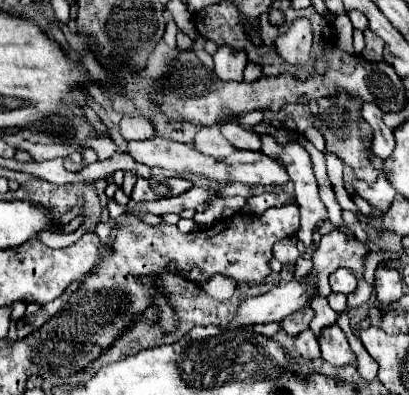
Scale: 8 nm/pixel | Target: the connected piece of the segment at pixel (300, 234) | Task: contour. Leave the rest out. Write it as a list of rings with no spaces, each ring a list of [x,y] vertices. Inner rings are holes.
[[[265,135],[263,139],[263,153],[269,155],[269,157],[275,157],[279,161],[283,161],[291,181],[295,183],[295,199],[297,199],[297,205],[301,209],[301,227],[297,231],[297,239],[305,245],[305,247],[311,247],[313,243],[313,231],[317,229],[317,225],[321,225],[327,217],[327,209],[325,205],[321,203],[319,199],[319,187],[317,187],[317,179],[313,175],[313,167],[311,167],[311,159],[309,159],[309,153],[293,139],[293,141],[287,141],[287,145],[281,145],[275,141],[275,137],[271,135]]]

